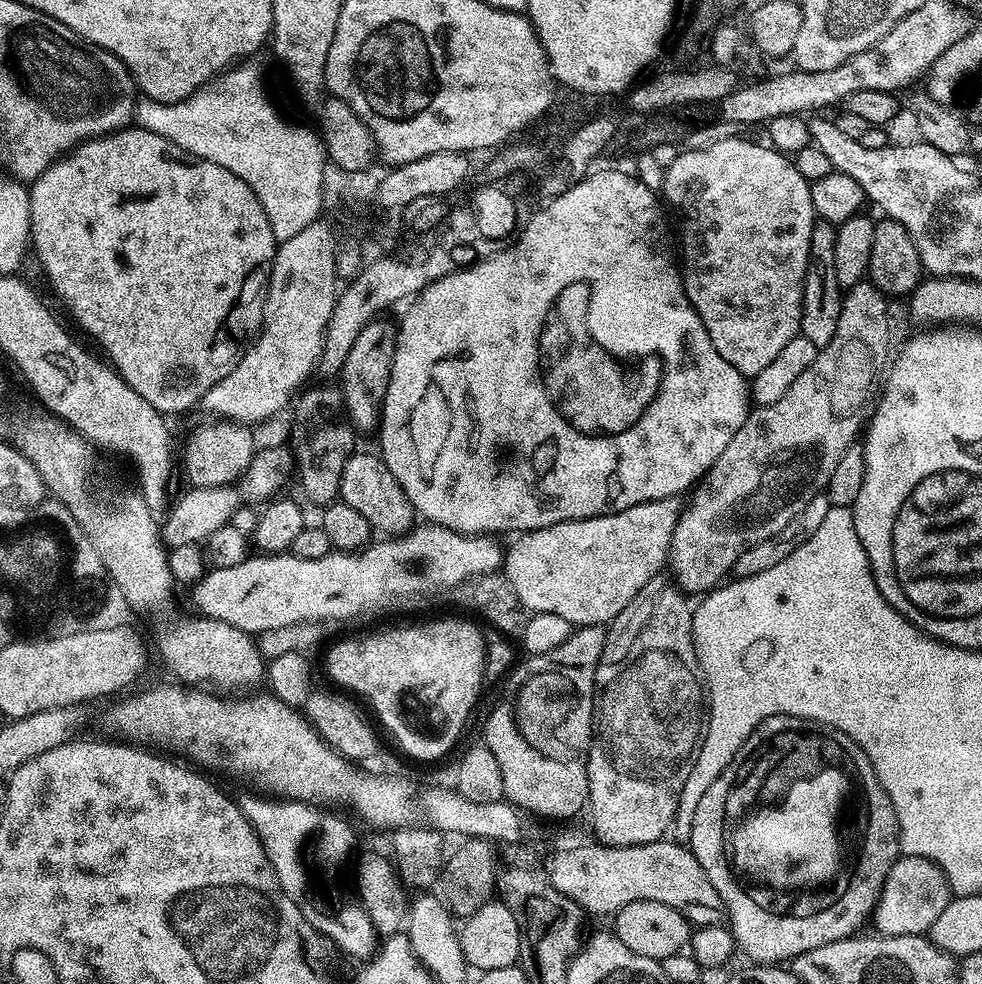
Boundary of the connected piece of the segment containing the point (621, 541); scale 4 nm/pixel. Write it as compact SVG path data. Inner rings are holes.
M671 496L670 498L662 498L661 500L651 500L650 502L642 502L638 506L630 506L621 512L614 514L606 514L605 516L595 516L594 518L586 518L585 520L567 520L566 522L558 522L554 526L546 526L539 528L533 532L525 532L517 535L516 540L502 556L502 575L508 580L510 586L514 590L514 594L519 600L519 604L527 608L529 613L535 614L545 612L546 614L559 614L561 618L566 618L566 622L570 622L573 626L587 626L590 624L598 624L608 626L613 623L624 612L624 607L628 603L635 601L647 589L651 580L657 579L661 575L660 567L663 569L668 561L668 550L672 541L672 534L677 518L682 511L682 500L680 496Z

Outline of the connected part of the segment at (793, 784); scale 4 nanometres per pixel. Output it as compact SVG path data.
M771 716L763 720L752 731L750 738L742 742L738 754L718 774L718 782L706 790L702 802L698 802L698 810L694 810L694 826L690 841L692 853L698 858L702 870L706 870L706 878L710 878L710 886L718 890L718 898L722 898L727 923L736 940L736 947L741 953L749 956L749 961L762 964L790 962L798 954L806 954L806 950L814 950L814 946L826 946L826 942L838 942L847 936L857 935L864 923L869 923L880 903L880 891L886 882L886 874L890 874L890 866L901 855L900 824L896 820L896 811L878 778L874 774L872 764L864 751L846 734L837 728L825 724L816 724L813 720L803 720L797 716Z

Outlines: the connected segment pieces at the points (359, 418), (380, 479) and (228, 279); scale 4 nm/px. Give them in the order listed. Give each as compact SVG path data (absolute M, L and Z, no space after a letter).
M384 318L368 321L358 338L354 338L354 346L350 346L350 354L346 354L346 362L339 370L338 387L344 411L349 424L357 433L377 431L396 353L396 329L395 323L387 324Z
M353 451L342 470L339 499L346 506L358 510L358 514L362 514L362 518L366 518L366 522L385 537L402 536L405 532L412 531L414 509L406 498L402 486L394 478L394 474L390 474L390 470L379 455L371 456L368 452L360 451Z
M129 126L73 148L67 156L49 166L37 180L31 181L28 201L32 219L30 244L34 252L36 248L36 256L48 275L53 294L64 303L73 322L90 339L100 343L99 351L106 357L107 363L138 395L146 398L154 410L169 414L184 412L195 404L199 405L204 395L218 386L218 382L222 382L230 370L234 370L264 320L264 293L268 290L268 279L278 247L274 230L270 230L270 218L266 218L266 210L262 210L262 202L258 202L254 190L250 190L250 186L246 186L238 174L230 174L226 166L199 160L174 146L174 142L162 138L162 134L154 134L139 126Z

